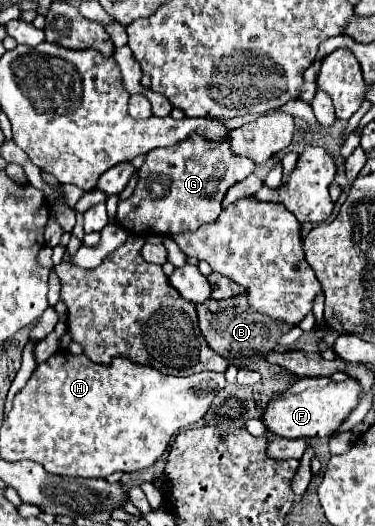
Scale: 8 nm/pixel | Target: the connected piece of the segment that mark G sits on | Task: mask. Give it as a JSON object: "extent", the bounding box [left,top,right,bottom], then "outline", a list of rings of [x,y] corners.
{"extent":[117,134,255,236],"outline":[[[191,134],[187,140],[183,140],[181,144],[173,144],[169,148],[155,148],[153,152],[147,154],[143,166],[139,168],[139,180],[135,186],[135,192],[129,200],[119,202],[117,208],[117,224],[121,228],[125,228],[131,234],[163,234],[163,236],[171,236],[183,230],[197,230],[199,226],[217,220],[219,212],[221,212],[221,200],[225,196],[225,192],[245,180],[251,172],[255,170],[253,160],[241,158],[231,150],[231,142],[229,138],[215,142],[215,140],[205,140],[201,134]]]}

